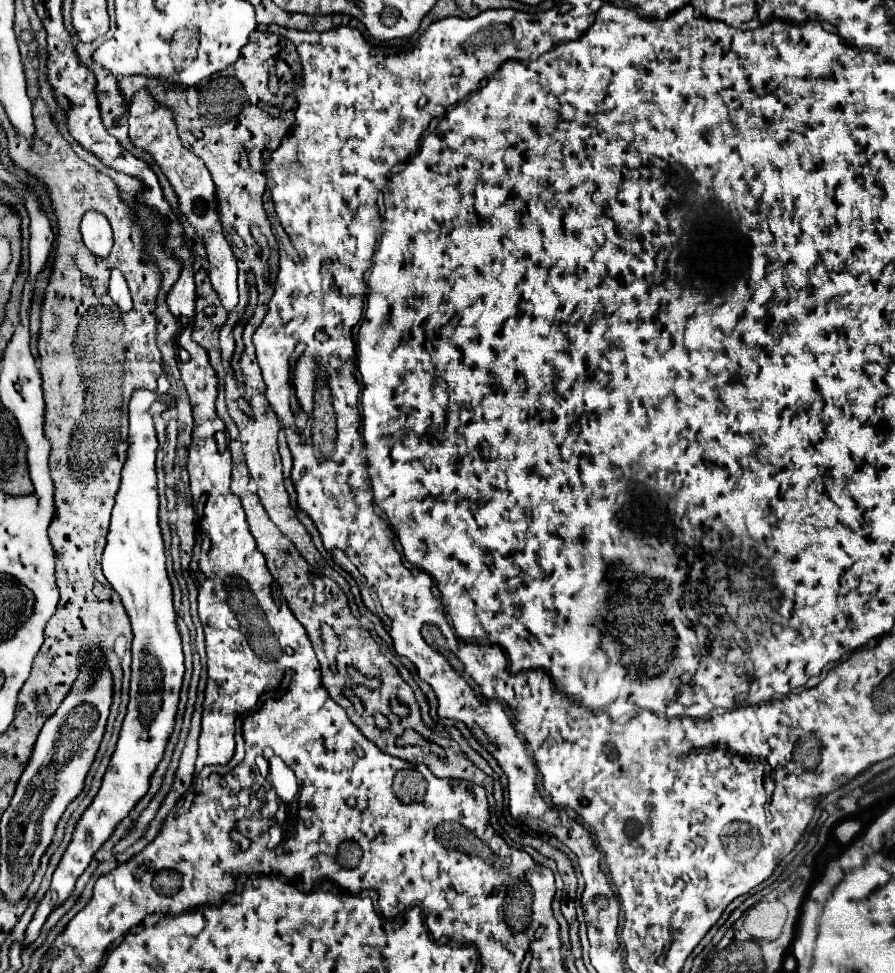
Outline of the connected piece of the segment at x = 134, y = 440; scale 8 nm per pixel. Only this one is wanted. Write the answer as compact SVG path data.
M135 390L131 404L129 404L129 456L127 462L123 466L123 474L121 474L121 488L117 492L117 502L111 514L111 528L109 528L109 538L107 538L107 546L103 552L103 574L109 580L109 584L115 588L115 592L121 596L123 606L131 618L131 626L133 626L133 674L131 674L131 690L129 690L129 712L123 720L123 728L121 728L121 736L117 742L117 748L113 752L109 770L103 778L101 790L95 796L95 800L91 802L91 806L85 810L85 814L81 816L73 840L61 860L61 864L57 866L55 874L53 874L53 882L51 882L51 890L57 892L59 900L67 900L71 896L71 892L75 890L75 882L77 878L85 872L85 868L91 864L93 856L97 854L97 850L111 838L113 830L117 828L117 824L129 816L129 812L135 808L135 804L147 794L149 790L149 780L155 772L155 768L159 766L159 762L163 760L169 736L173 732L175 726L175 714L177 714L177 704L179 704L179 692L181 692L181 684L183 684L183 674L185 674L185 666L183 666L183 646L181 646L181 634L177 628L177 612L173 608L173 600L171 600L171 582L167 578L167 570L165 570L165 550L163 550L163 538L161 538L161 528L159 528L159 516L157 516L157 508L159 508L159 500L157 500L157 476L155 476L155 454L157 454L157 436L155 436L155 424L153 424L153 416L149 414L151 404L157 400L155 392L147 392L147 390Z

